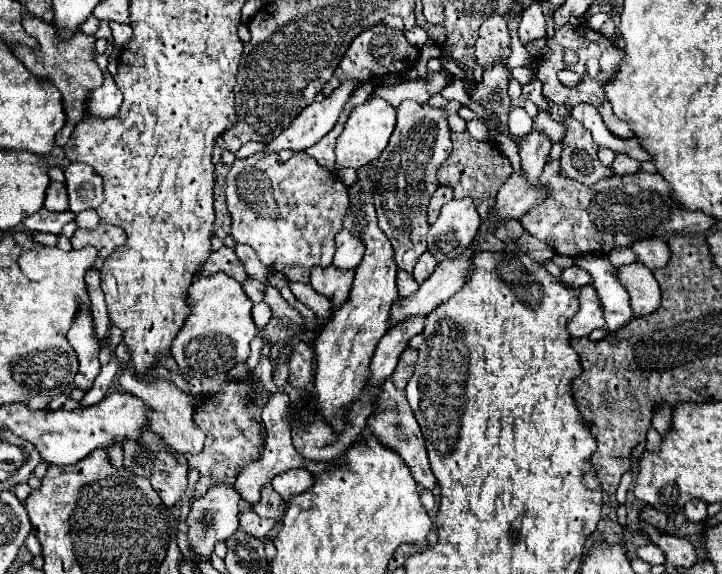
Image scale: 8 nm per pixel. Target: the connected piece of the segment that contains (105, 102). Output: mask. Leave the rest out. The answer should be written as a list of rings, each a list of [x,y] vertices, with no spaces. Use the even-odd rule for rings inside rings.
[[[105,72],[103,86],[91,90],[87,96],[87,110],[89,110],[91,118],[107,120],[119,112],[121,102],[123,102],[123,96],[121,96],[119,88],[115,86],[113,76],[109,72]]]

